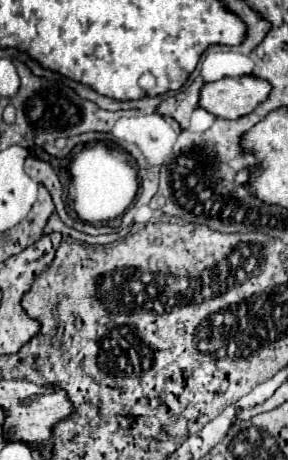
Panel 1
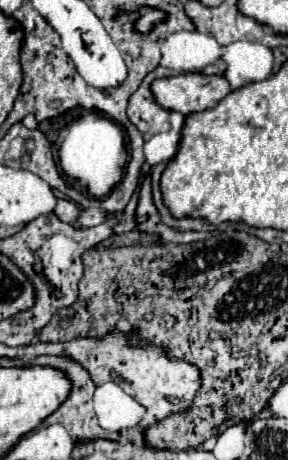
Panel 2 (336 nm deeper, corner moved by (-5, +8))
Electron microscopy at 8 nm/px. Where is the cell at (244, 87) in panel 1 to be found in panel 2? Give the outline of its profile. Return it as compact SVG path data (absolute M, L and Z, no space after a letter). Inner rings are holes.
M178 74L152 82L156 102L166 110L178 110L184 116L214 108L232 88L224 76Z

